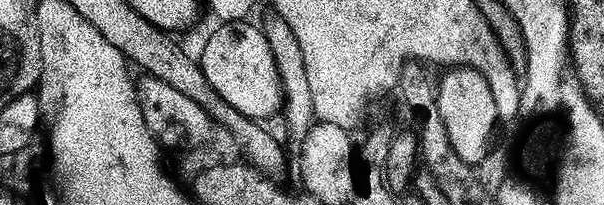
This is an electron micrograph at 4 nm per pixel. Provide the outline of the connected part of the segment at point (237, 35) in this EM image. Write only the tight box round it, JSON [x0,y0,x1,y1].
[197,21,283,121]

